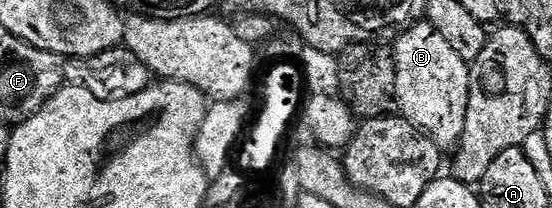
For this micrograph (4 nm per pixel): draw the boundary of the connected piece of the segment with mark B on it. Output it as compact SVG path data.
M426 21L404 31L393 45L393 54L397 73L395 100L402 118L423 131L440 150L452 150L464 133L471 84L470 64Z

